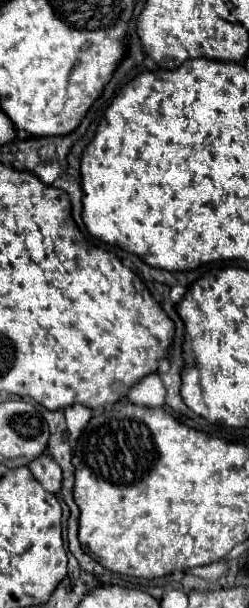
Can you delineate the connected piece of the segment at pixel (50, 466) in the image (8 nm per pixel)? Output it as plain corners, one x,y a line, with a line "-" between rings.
45,452
41,454
41,458
35,458
29,466
27,466
33,476
37,478
37,482
47,490
47,492
53,492
57,494
59,488
61,488
61,468
59,464

